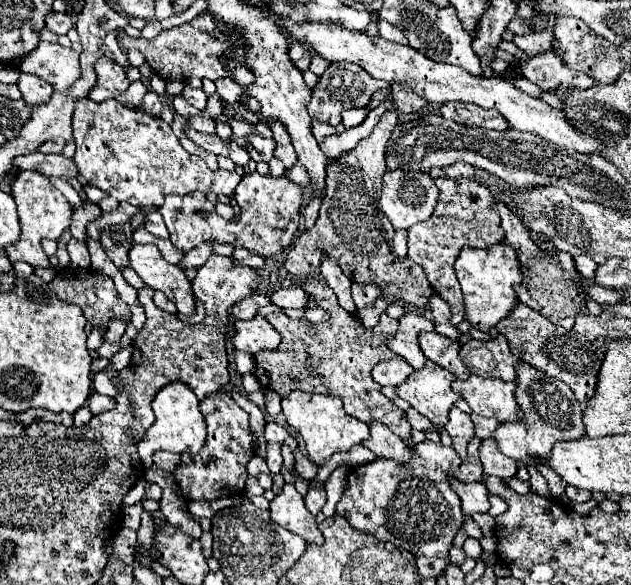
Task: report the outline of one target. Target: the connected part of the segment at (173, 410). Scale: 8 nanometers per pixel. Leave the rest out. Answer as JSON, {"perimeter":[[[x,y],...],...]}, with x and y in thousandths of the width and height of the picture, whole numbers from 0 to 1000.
{"perimeter":[[[273,655],[257,662],[241,685],[241,699],[244,699],[247,720],[219,757],[219,774],[231,802],[241,798],[241,778],[247,771],[279,771],[279,774],[298,771],[307,778],[311,771],[320,768],[326,754],[326,723],[320,716],[320,706],[314,703],[314,682],[304,672],[304,665],[298,665],[298,658]]]}

